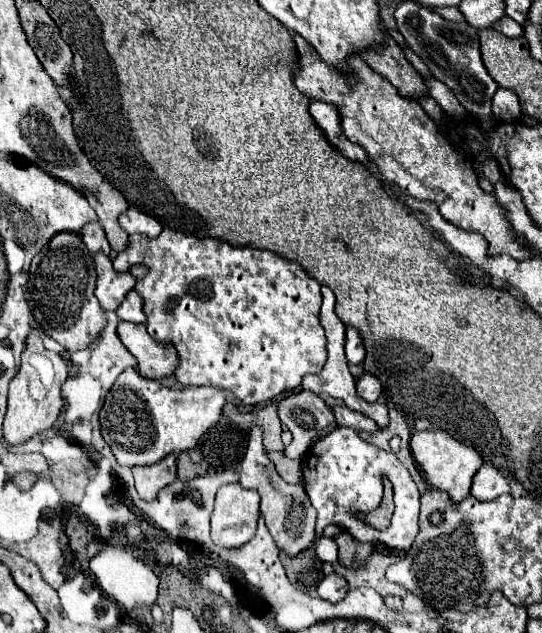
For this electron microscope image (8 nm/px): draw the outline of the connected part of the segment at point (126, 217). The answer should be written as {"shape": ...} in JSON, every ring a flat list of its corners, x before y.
{"shape":[[129,207,127,213,123,213,119,217,119,225,129,235,141,233,141,235,147,235,151,239,155,239,163,231,163,225,159,225,159,221,155,221,155,217,145,215,145,213,139,213,139,209,135,209,135,207]]}

